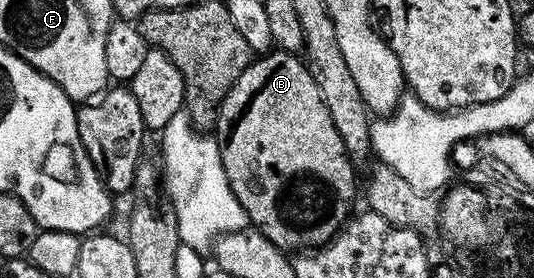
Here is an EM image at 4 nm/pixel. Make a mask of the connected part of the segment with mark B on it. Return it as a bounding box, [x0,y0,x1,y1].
[216,50,360,254]

